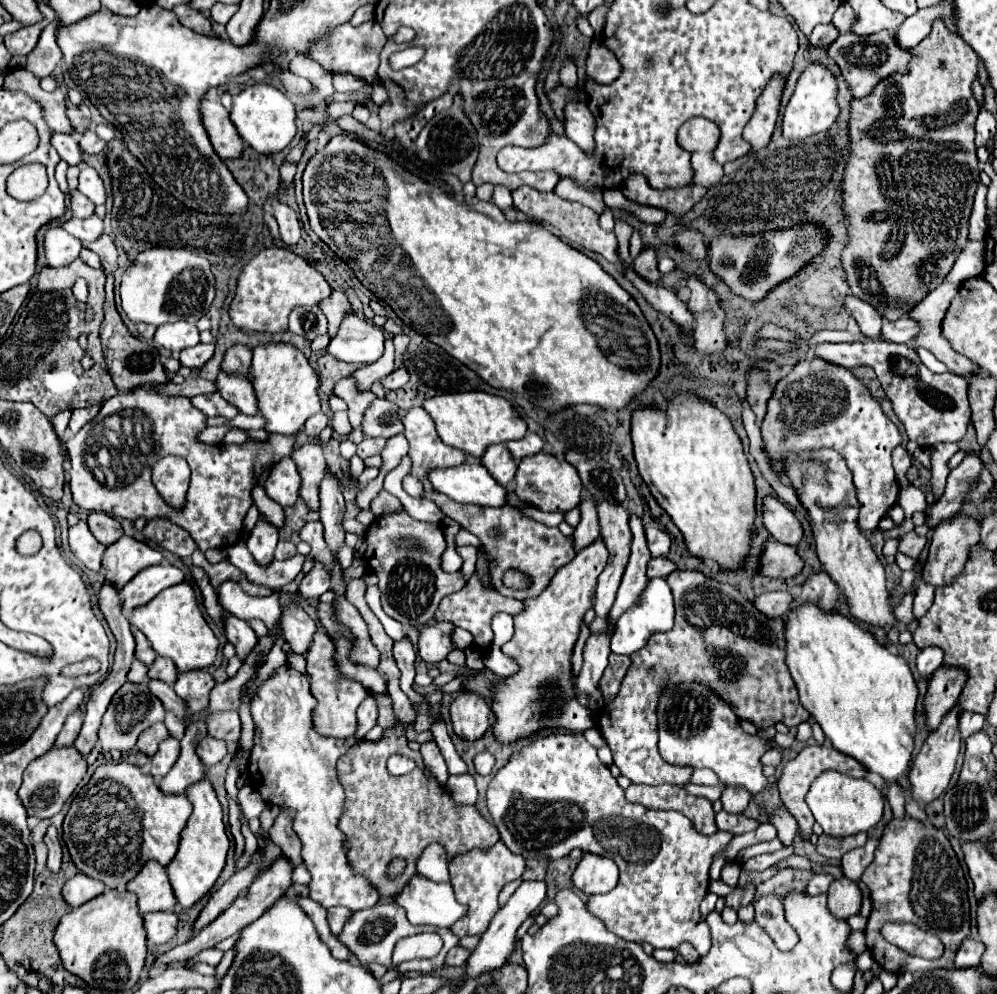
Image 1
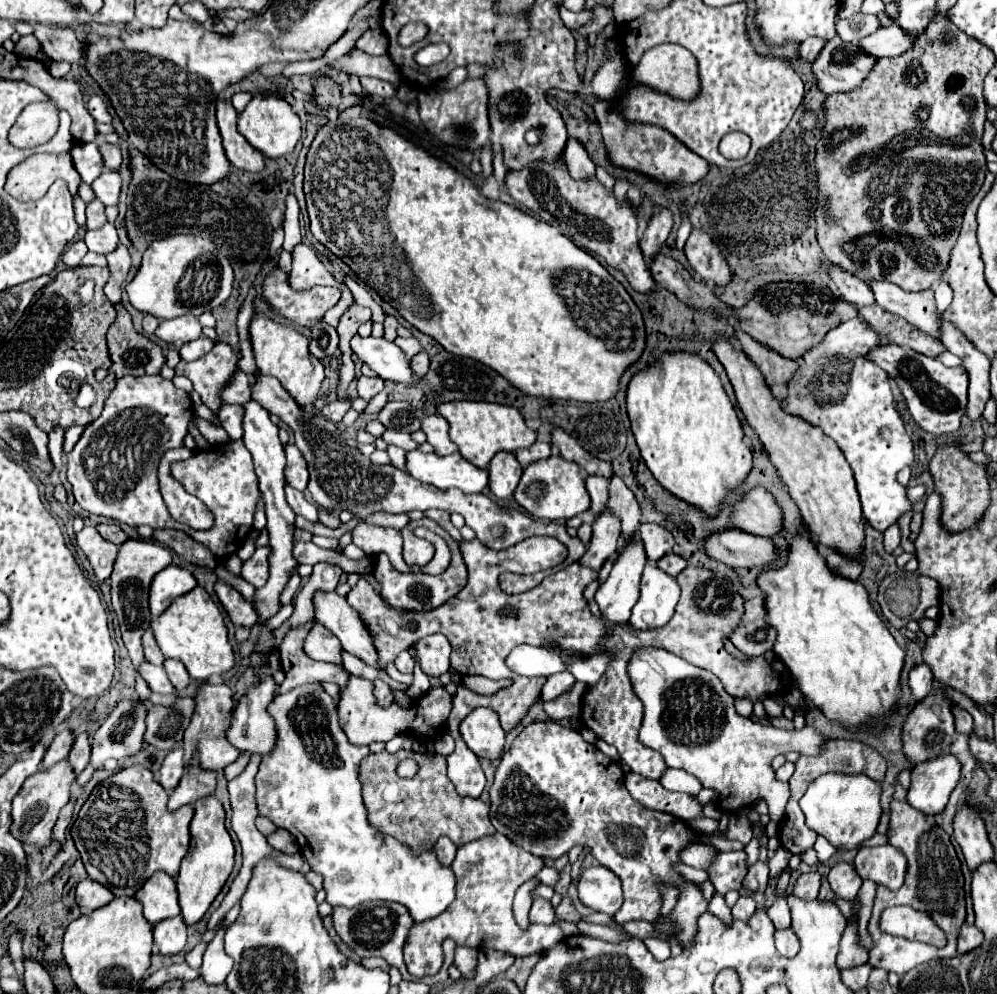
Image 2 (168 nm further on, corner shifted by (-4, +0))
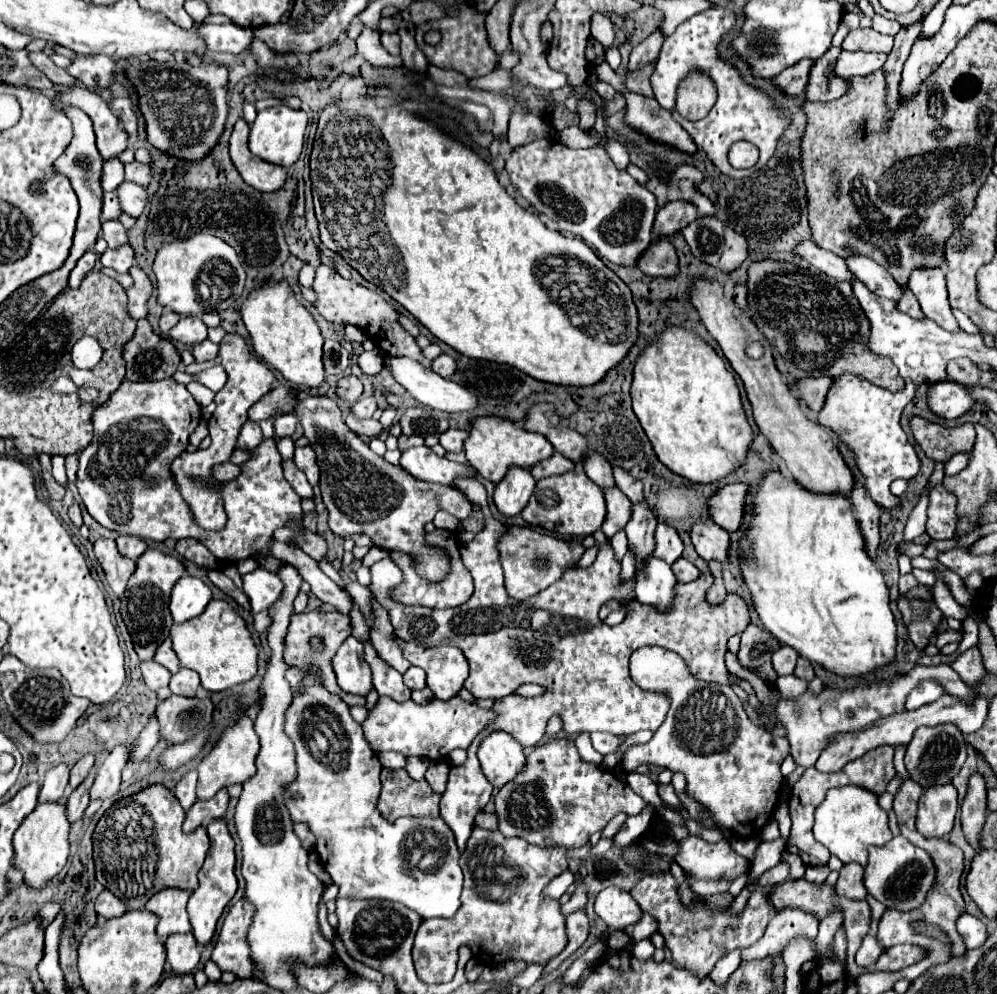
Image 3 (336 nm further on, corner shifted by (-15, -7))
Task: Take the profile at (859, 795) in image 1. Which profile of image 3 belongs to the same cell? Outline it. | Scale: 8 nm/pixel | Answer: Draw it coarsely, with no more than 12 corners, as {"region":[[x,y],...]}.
{"region":[[843,786],[815,812],[815,840],[867,864],[891,840],[877,796]]}

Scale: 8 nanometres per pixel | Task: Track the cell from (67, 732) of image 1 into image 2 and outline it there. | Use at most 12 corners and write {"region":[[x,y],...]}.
{"region":[[58,731],[42,759],[44,767],[66,759],[74,731]]}

